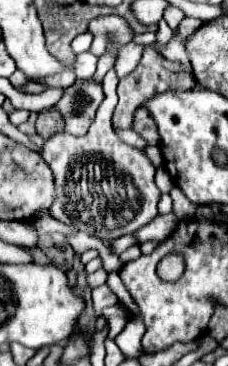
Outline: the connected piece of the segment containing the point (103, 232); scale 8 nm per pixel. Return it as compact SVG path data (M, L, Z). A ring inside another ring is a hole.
M110 69L102 81L104 101L96 113L94 123L86 137L74 137L68 133L50 137L42 147L42 157L54 173L56 195L50 205L50 213L64 225L74 225L102 241L114 241L122 235L134 233L158 215L158 187L154 185L154 165L148 161L142 149L122 143L112 127L110 117L118 103L116 95L118 75Z

